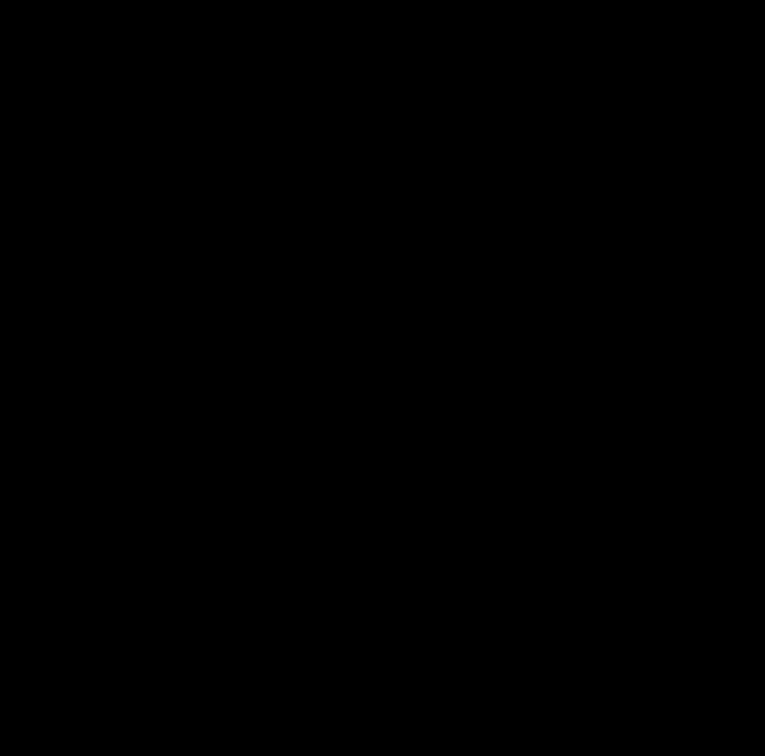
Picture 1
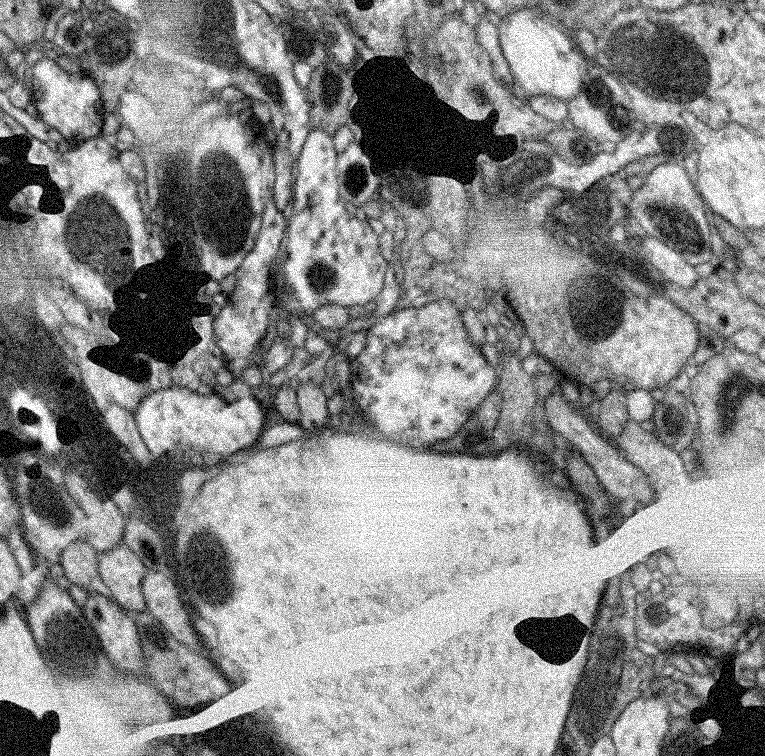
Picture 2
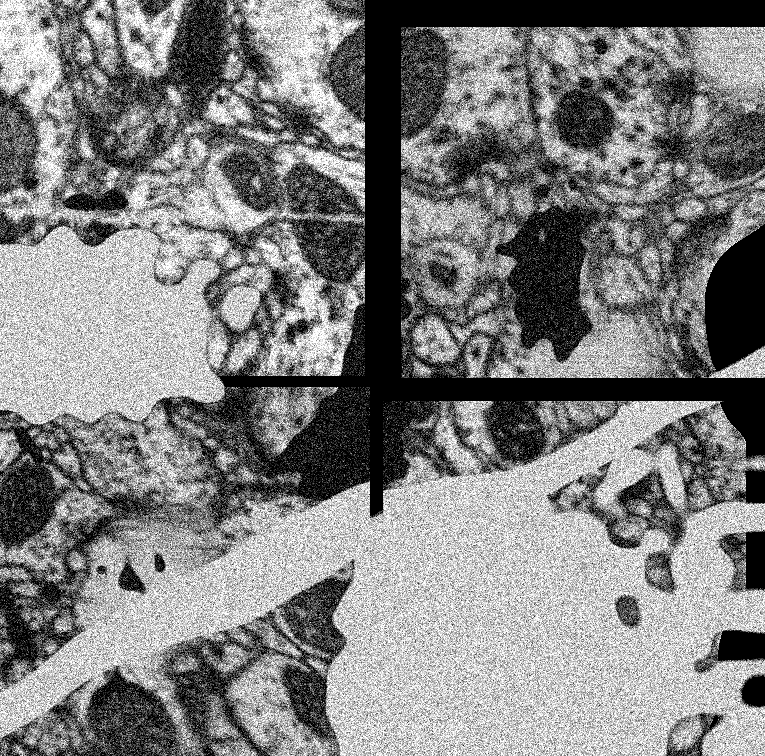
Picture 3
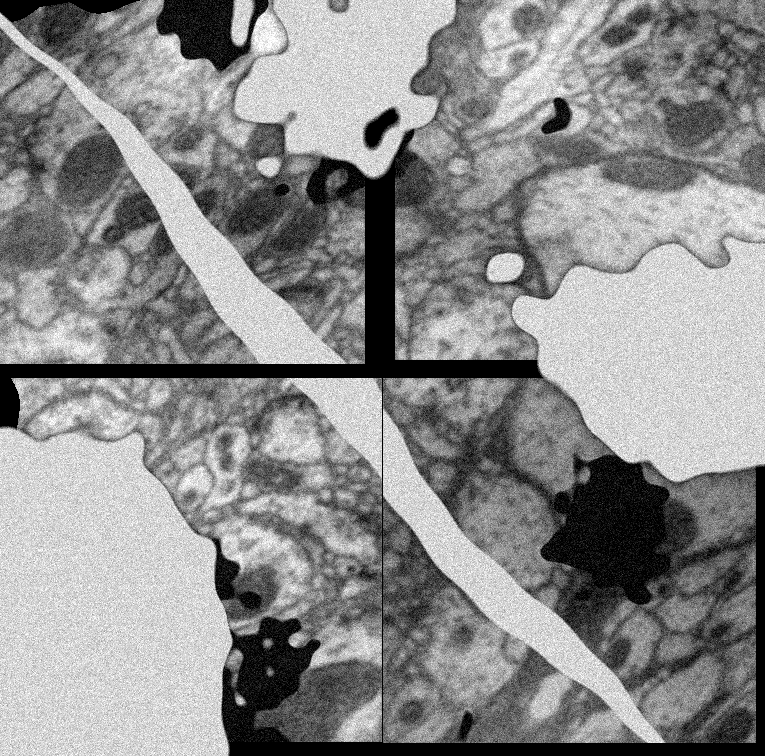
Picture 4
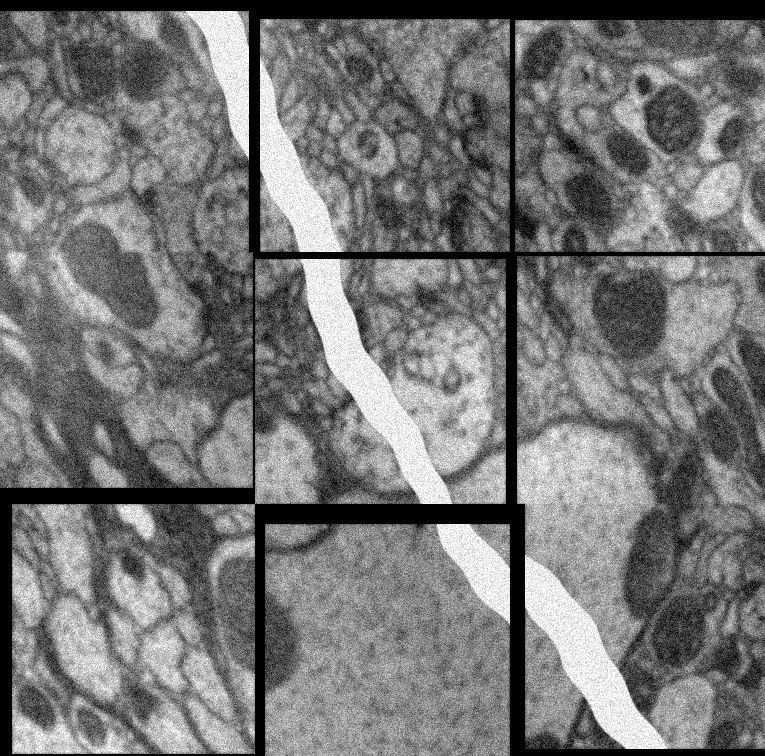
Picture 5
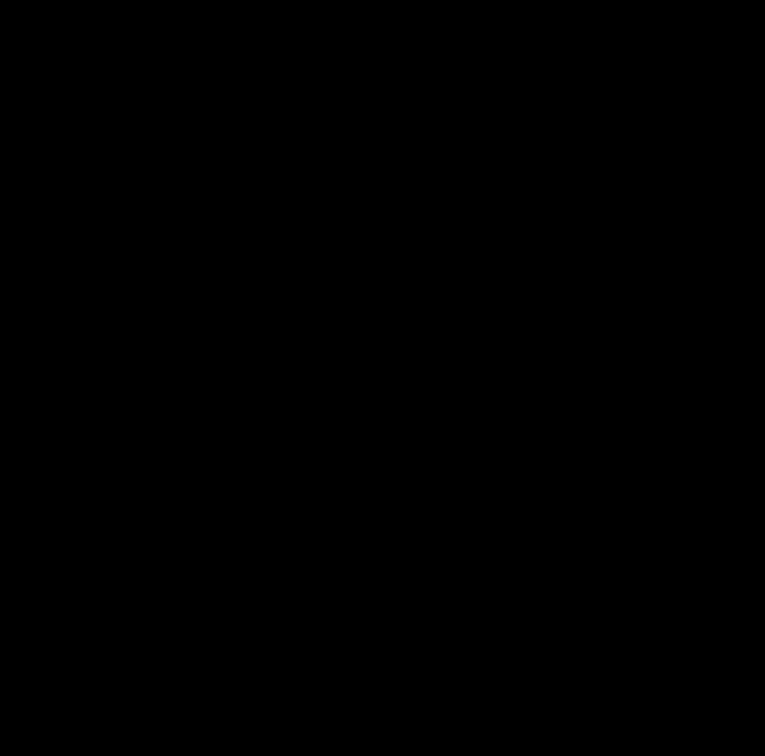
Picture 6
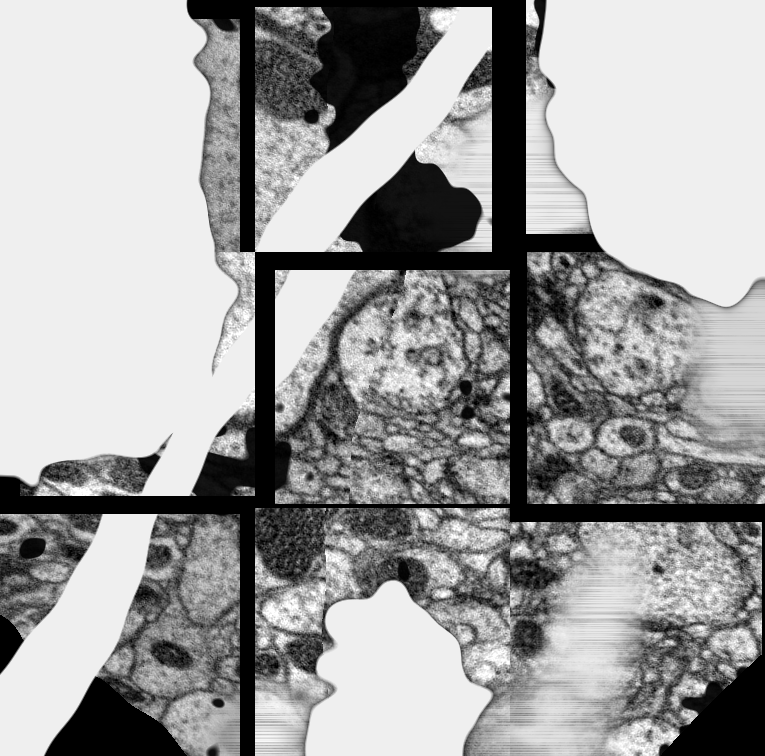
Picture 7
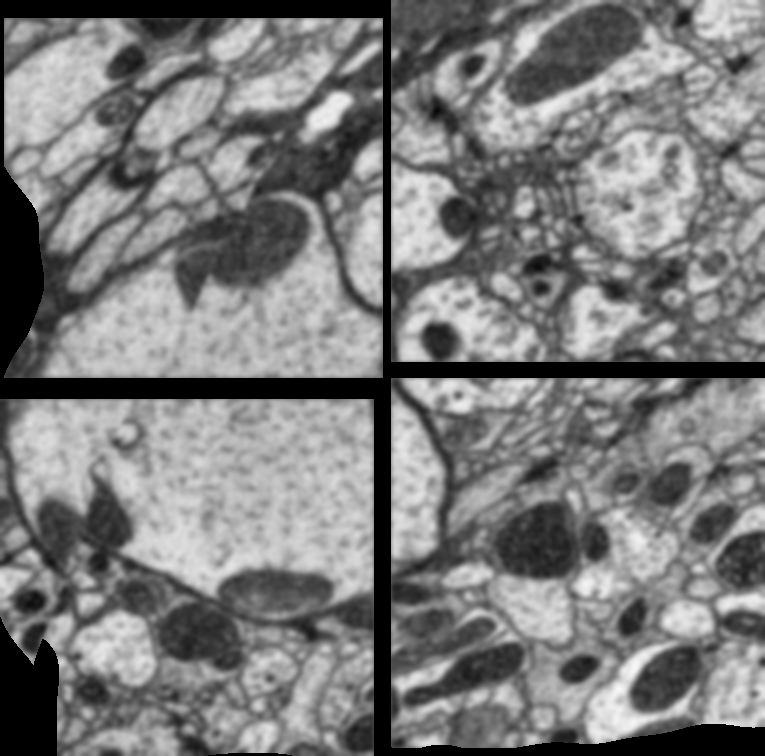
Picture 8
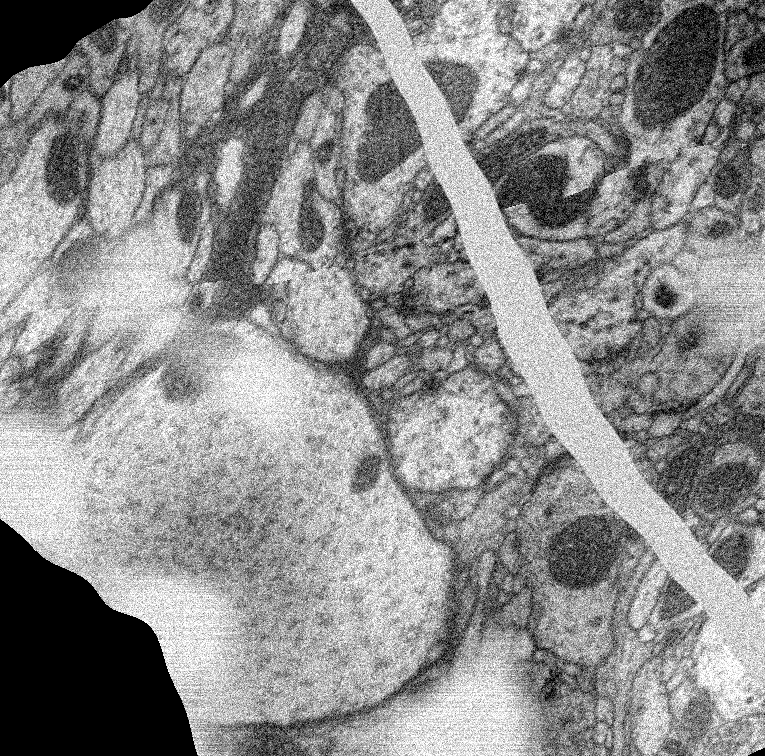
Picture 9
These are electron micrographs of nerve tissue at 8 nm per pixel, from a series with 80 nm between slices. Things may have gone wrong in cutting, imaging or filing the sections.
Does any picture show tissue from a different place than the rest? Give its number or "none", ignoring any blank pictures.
3

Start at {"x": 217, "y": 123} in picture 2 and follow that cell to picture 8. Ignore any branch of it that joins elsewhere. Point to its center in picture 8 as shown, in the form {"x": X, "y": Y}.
{"x": 642, "y": 203}

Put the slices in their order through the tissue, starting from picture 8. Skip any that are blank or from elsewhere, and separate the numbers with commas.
8, 5, 7, 4, 9, 2

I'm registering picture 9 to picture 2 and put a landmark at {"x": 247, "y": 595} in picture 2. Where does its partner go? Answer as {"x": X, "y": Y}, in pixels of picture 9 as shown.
{"x": 179, "y": 397}

